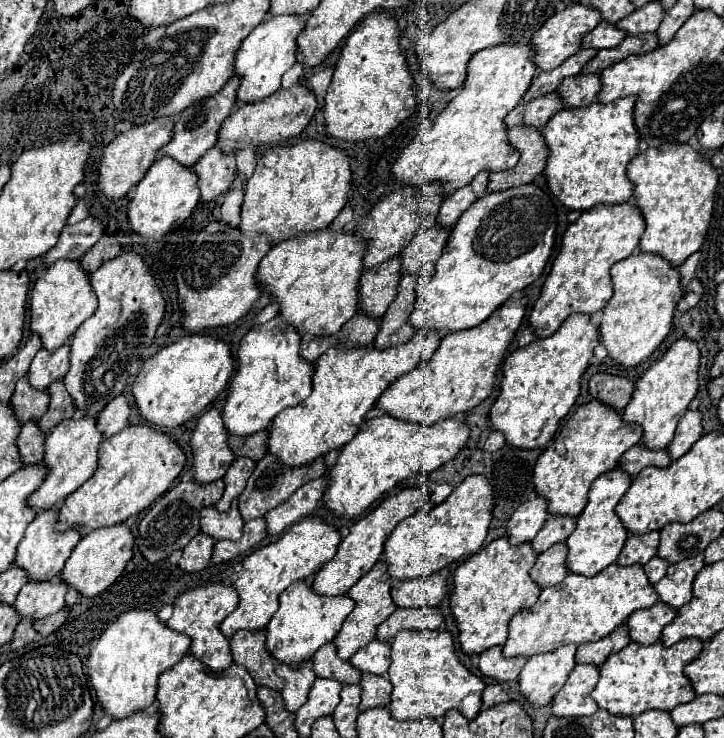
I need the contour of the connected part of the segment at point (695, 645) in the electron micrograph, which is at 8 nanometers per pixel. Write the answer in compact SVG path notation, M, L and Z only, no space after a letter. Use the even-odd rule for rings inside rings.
M697 638L681 640L669 648L661 642L651 646L639 646L631 642L621 652L611 654L605 664L599 668L599 682L595 684L591 696L599 704L599 708L607 710L613 716L629 716L635 718L647 710L663 710L669 712L679 704L685 704L695 698L689 678L685 678L683 668L697 658L703 642Z

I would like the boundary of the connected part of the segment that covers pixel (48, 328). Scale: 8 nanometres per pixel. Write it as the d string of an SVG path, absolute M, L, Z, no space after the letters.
M57 260L45 274L35 282L29 298L29 330L41 338L47 352L61 348L77 328L97 310L97 298L93 296L89 274L81 270L77 260Z

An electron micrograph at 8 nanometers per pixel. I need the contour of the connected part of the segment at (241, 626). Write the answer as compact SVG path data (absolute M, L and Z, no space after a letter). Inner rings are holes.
M303 518L287 528L279 540L261 546L253 554L249 554L243 560L243 568L237 574L237 580L233 582L233 588L239 594L239 604L221 622L221 634L231 638L237 630L263 630L269 624L271 616L277 612L279 594L287 586L311 578L323 564L327 564L335 556L339 542L341 536L331 524L323 522L321 518Z

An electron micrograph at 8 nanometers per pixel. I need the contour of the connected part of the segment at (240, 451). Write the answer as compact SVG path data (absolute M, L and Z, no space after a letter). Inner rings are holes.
M267 430L251 434L251 436L245 436L245 438L239 438L239 440L229 440L229 448L235 454L235 458L245 456L245 458L251 458L251 460L259 462L261 456L265 456L265 452L267 452L265 450L265 444L267 444L265 434L267 434Z

